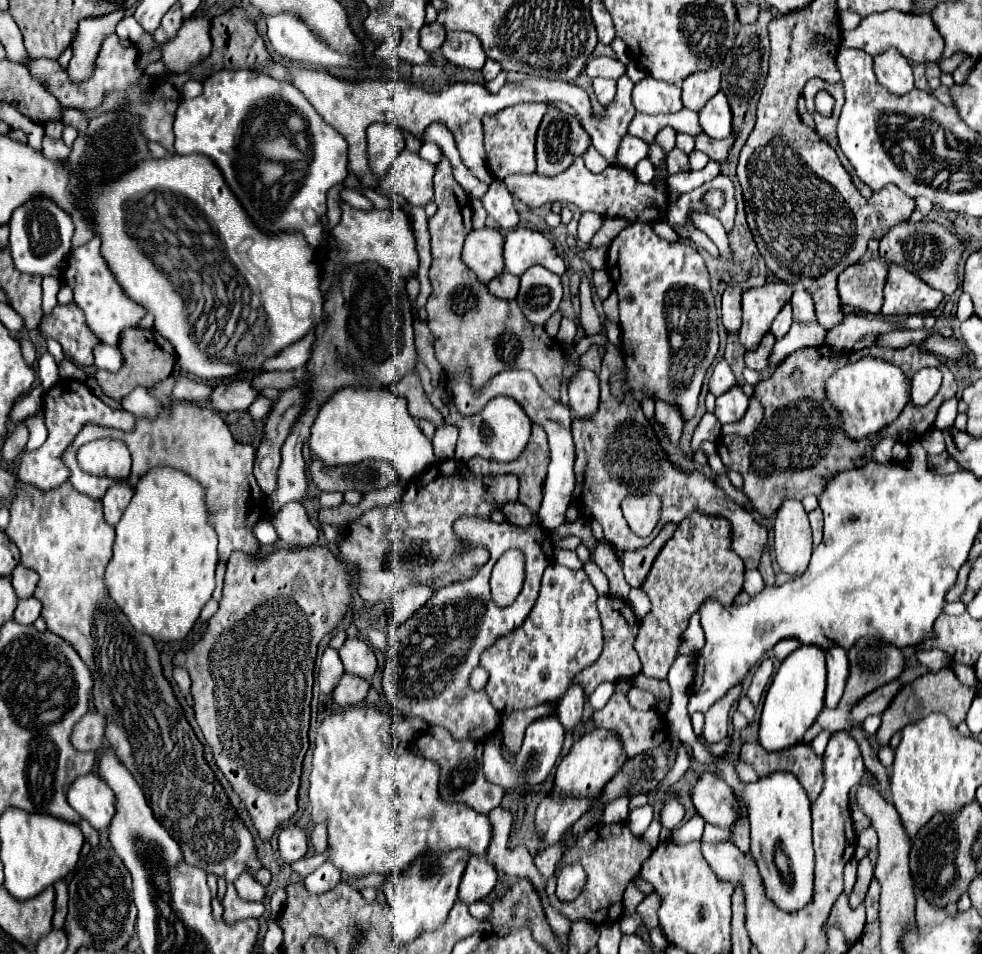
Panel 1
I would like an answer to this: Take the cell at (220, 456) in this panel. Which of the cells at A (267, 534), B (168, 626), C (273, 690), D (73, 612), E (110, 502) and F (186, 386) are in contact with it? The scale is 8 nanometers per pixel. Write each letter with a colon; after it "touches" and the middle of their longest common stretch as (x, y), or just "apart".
A: touches (255, 535)
B: touches (204, 499)
C: touches (241, 551)
D: touches (81, 492)
E: touches (107, 490)
F: touches (187, 401)

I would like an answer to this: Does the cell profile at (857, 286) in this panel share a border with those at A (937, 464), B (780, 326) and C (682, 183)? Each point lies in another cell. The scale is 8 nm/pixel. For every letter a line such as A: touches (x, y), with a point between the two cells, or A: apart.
A: apart
B: apart
C: apart

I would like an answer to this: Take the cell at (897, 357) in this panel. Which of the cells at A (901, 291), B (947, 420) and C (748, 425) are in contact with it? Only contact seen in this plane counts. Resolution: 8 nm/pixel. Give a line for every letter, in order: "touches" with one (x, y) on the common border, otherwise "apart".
A: apart
B: touches (939, 408)
C: touches (756, 427)

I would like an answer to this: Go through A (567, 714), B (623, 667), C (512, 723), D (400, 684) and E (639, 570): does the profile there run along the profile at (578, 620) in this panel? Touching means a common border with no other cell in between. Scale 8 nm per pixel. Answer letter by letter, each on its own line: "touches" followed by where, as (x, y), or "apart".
A: touches (564, 693)
B: touches (602, 640)
C: touches (529, 708)
D: touches (523, 620)
E: apart

